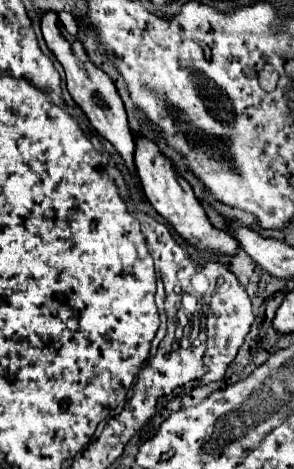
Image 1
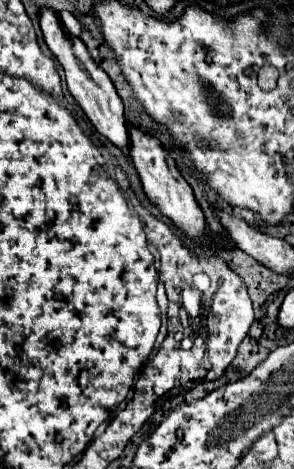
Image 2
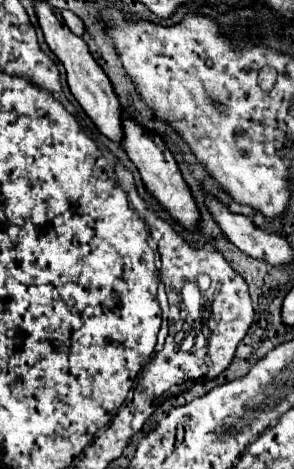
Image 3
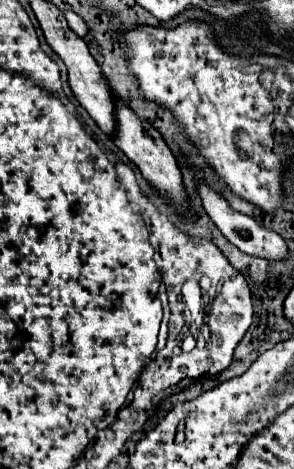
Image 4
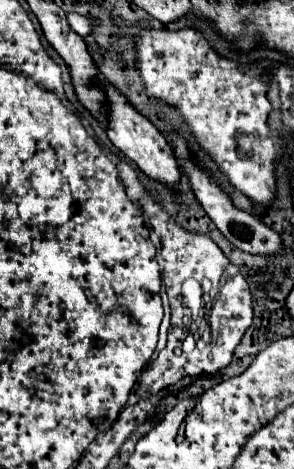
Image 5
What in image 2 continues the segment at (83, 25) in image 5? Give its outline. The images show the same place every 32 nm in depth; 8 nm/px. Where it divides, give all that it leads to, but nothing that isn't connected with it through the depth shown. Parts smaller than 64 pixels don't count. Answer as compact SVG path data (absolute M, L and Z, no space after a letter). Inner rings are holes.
M62 10L62 12L60 12L60 18L62 18L62 22L64 22L64 26L68 28L68 32L70 32L70 34L80 36L80 32L82 32L82 24L80 24L80 20L78 20L72 12Z

